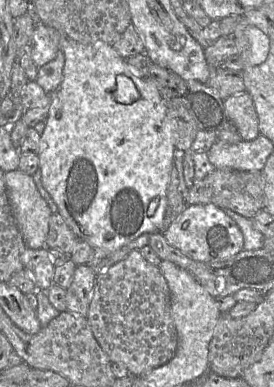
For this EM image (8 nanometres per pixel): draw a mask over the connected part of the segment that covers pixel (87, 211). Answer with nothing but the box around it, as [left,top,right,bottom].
[38,35,176,250]

